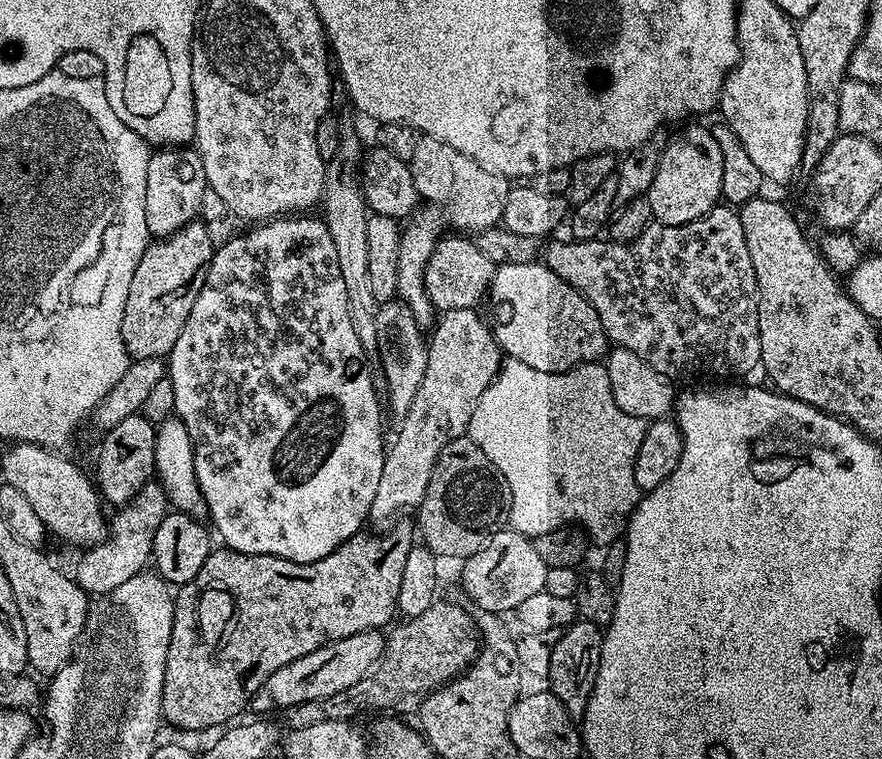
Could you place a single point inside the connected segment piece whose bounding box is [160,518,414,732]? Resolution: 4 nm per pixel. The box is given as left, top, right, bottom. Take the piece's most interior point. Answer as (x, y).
(243, 616)

